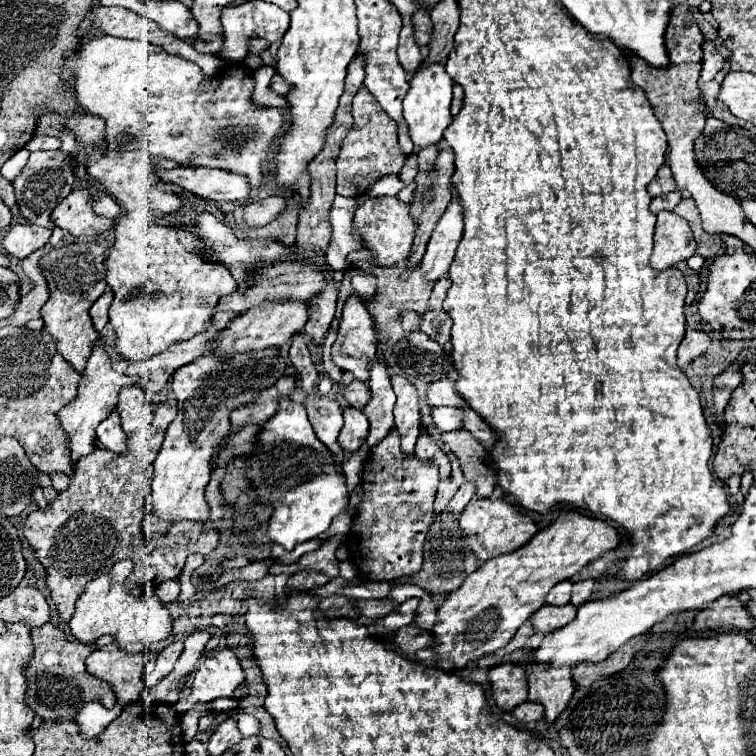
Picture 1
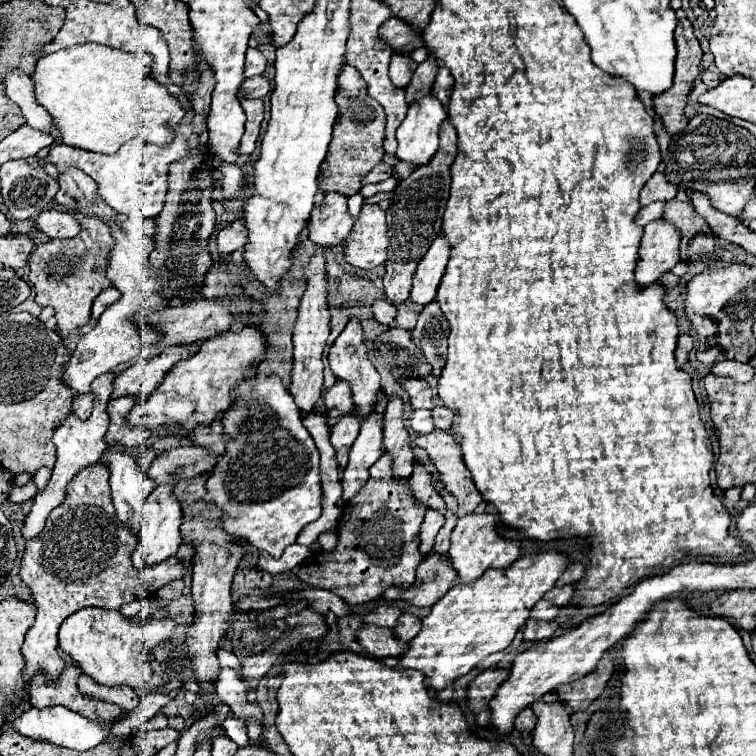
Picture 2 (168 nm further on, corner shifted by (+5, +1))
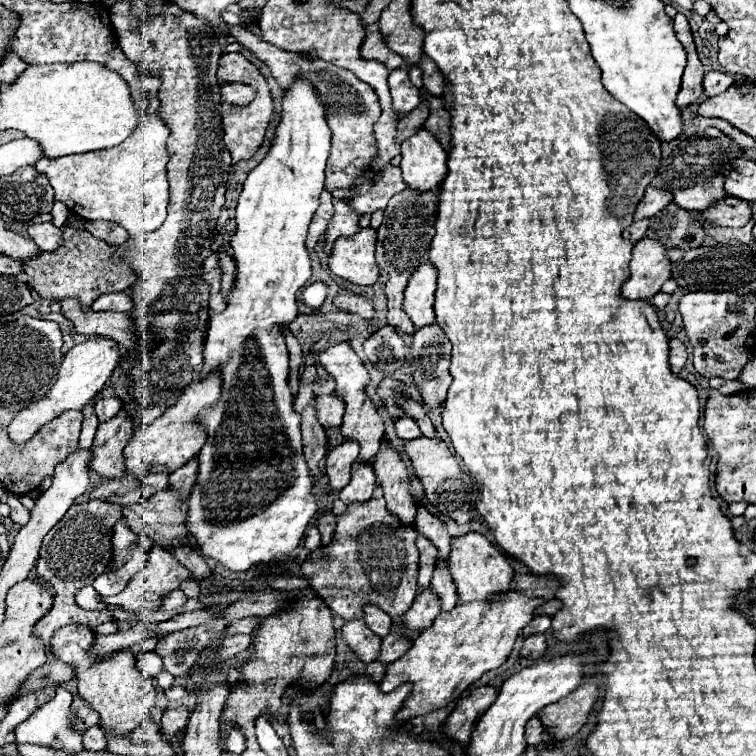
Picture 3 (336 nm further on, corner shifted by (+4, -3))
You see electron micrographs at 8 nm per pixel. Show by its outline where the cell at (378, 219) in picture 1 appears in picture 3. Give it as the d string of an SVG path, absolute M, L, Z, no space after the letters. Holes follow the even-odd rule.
M362 228L358 234L348 238L338 238L328 266L332 274L346 278L358 286L372 286L378 278L378 264L374 260L376 250L376 230Z

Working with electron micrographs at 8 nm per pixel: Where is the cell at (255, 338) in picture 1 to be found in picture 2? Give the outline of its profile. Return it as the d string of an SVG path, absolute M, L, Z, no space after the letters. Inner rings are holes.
M245 326L243 330L229 330L201 344L201 350L181 360L165 376L163 384L145 400L137 402L131 410L131 424L149 430L153 436L183 436L195 426L209 426L219 414L231 406L229 392L239 380L247 378L245 370L251 362L261 362L265 356L265 336L259 328Z

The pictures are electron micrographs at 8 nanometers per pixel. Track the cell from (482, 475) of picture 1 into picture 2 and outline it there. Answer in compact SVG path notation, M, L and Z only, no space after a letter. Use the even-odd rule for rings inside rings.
M433 430L431 434L417 436L415 446L427 450L431 462L441 474L441 484L449 494L453 494L465 514L473 514L473 510L481 502L481 494L477 492L471 472L463 464L461 450L453 434L443 430Z

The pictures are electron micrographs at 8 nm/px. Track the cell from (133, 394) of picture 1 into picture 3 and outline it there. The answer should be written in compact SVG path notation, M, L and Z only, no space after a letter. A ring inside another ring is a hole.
M116 414L112 420L98 426L94 438L94 458L90 468L104 478L118 478L124 472L124 446L134 434L134 424L128 416Z

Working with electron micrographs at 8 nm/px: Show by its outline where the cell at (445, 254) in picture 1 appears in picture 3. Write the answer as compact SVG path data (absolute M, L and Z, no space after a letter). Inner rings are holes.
M424 262L412 274L404 290L404 312L410 316L416 328L434 322L434 292L436 292L436 268Z

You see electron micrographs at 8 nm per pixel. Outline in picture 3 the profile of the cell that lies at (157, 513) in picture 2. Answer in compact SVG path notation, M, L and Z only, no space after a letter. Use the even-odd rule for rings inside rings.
M154 544L150 548L148 554L148 564L128 582L128 586L124 588L124 592L104 598L106 604L118 604L124 610L132 610L132 612L142 612L142 610L158 610L160 608L160 600L174 588L180 588L180 580L184 578L192 578L190 572L186 570L186 566L174 556L172 548L160 548L160 544Z

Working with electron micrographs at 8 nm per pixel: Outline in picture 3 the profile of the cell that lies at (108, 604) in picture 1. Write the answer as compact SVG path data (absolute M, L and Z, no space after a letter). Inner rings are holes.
M72 624L54 632L52 646L62 662L74 666L78 692L96 712L100 712L100 726L112 728L116 730L116 734L128 734L150 716L150 708L154 706L156 698L154 678L138 670L136 656L130 648L112 652L104 658L94 658L90 654L94 640L96 634L92 628L88 628L86 624Z

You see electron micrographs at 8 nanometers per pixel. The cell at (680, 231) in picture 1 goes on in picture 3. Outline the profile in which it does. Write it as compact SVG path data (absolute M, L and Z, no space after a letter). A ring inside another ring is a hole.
M642 238L636 242L630 260L630 278L622 286L622 296L630 300L652 298L660 292L660 286L672 276L670 260L666 256L664 244L652 238Z

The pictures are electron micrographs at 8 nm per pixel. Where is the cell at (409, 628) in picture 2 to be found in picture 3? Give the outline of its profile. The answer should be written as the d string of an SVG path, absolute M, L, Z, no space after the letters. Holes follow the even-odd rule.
M390 632L388 636L382 638L382 650L380 650L378 660L390 664L390 662L398 660L410 646L412 646L410 638L406 638L404 634L398 634L398 632Z

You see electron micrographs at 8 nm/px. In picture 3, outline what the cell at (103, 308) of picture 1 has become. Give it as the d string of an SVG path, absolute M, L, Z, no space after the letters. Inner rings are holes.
M124 292L102 294L102 296L92 304L92 310L94 310L94 312L104 312L104 310L130 312L130 310L132 310L132 300L130 300Z

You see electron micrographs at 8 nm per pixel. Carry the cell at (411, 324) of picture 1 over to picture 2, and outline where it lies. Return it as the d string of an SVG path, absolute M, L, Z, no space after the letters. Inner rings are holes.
M377 300L377 304L371 304L371 310L373 310L373 316L377 322L381 324L387 324L387 326L393 326L395 324L395 314L397 314L397 308L387 302L387 300Z

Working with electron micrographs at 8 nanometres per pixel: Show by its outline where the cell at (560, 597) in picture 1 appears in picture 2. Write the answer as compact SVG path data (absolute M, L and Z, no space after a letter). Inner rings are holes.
M539 600L531 608L531 618L535 620L553 620L557 614L559 614L559 608L555 608L553 604L547 604L547 600Z

